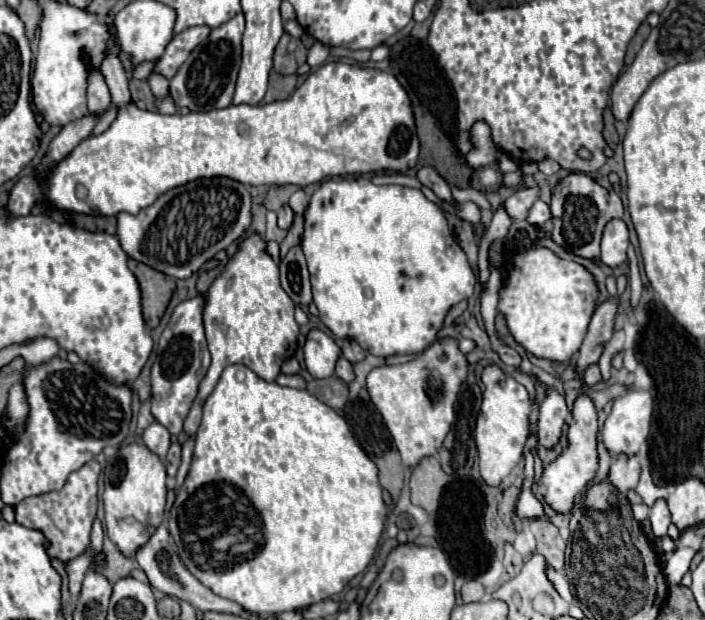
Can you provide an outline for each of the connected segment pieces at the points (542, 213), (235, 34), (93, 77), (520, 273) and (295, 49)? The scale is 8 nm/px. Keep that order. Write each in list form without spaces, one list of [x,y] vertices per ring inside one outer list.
[[[536,201],[528,213],[528,221],[534,225],[534,227],[542,227],[546,221],[550,219],[550,207],[544,203],[544,201]]]
[[[238,13],[228,23],[212,29],[208,39],[190,53],[186,63],[170,79],[170,95],[178,107],[188,107],[190,111],[210,111],[210,109],[224,109],[232,103],[236,77],[240,69],[242,33],[244,33],[244,15]]]
[[[86,63],[86,71],[88,71],[88,87],[86,87],[86,95],[88,95],[88,111],[94,115],[104,113],[110,107],[110,91],[108,85],[104,81],[104,75],[92,67],[90,63]]]
[[[534,247],[522,255],[512,255],[508,259],[508,277],[506,277],[504,289],[500,293],[498,307],[506,317],[512,337],[526,351],[534,353],[536,357],[544,357],[548,361],[568,361],[580,349],[580,343],[586,335],[590,317],[596,309],[596,297],[598,297],[596,281],[580,263],[564,261],[548,249]]]
[[[284,33],[274,53],[274,69],[282,75],[290,75],[296,73],[302,63],[306,63],[306,47],[300,39]]]

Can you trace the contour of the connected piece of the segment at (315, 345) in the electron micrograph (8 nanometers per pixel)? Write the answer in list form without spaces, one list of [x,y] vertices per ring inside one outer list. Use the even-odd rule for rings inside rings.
[[[312,329],[304,345],[306,369],[314,379],[326,379],[334,375],[334,365],[340,355],[340,347],[326,333]]]

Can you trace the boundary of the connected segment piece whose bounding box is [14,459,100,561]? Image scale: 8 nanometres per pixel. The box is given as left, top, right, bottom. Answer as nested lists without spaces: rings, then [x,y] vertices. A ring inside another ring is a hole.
[[[92,459],[86,465],[82,465],[76,473],[72,473],[60,491],[42,493],[40,497],[26,497],[24,501],[20,501],[20,505],[14,507],[16,523],[30,529],[38,529],[44,535],[44,539],[50,543],[46,547],[46,553],[54,559],[70,561],[86,553],[90,547],[90,529],[98,505],[98,497],[96,497],[98,475],[100,475],[100,465],[98,461]]]

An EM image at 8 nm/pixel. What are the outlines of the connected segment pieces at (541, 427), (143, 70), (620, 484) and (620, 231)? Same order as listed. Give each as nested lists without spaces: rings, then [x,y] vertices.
[[[548,389],[538,413],[538,441],[542,447],[550,449],[560,441],[568,415],[570,411],[566,407],[564,395],[556,389]]]
[[[157,59],[156,61],[146,61],[138,65],[138,67],[133,70],[133,77],[137,80],[146,80],[152,73],[158,60],[159,59]]]
[[[620,455],[620,457],[610,465],[610,471],[608,471],[606,481],[608,481],[618,493],[626,495],[630,489],[636,487],[638,477],[640,477],[638,457]]]
[[[612,219],[606,229],[604,229],[604,237],[602,237],[602,263],[616,269],[622,263],[628,261],[626,257],[626,249],[628,249],[628,229],[626,223],[620,219]]]

